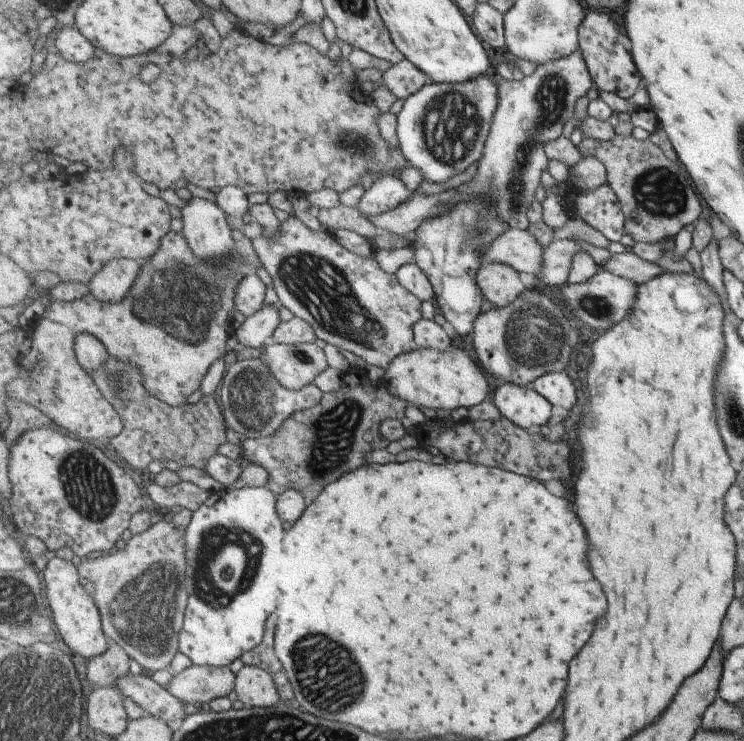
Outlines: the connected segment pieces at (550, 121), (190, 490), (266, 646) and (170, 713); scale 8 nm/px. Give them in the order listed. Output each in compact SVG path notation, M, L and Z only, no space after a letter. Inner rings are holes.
M577 50L567 58L540 64L536 67L536 71L531 76L523 77L521 80L501 79L499 81L500 103L493 119L493 126L484 148L484 155L478 162L478 171L475 177L467 183L448 189L439 194L421 194L415 193L409 202L401 204L397 210L379 214L379 216L367 216L367 218L376 224L379 229L395 233L399 236L409 236L417 232L419 224L423 224L425 220L449 214L453 210L455 204L459 202L469 202L475 198L489 198L495 204L495 210L499 214L499 218L505 221L511 229L519 228L528 230L532 225L527 218L527 212L535 200L537 188L542 184L542 176L548 172L548 166L551 162L545 154L545 144L551 140L557 140L563 132L565 126L570 120L575 119L575 104L581 96L585 96L587 91L596 86L592 73L589 72L588 64L581 50Z
M181 481L171 487L162 487L159 483L147 484L149 498L158 505L160 510L181 506L193 513L207 502L210 493L189 481Z
M273 613L266 623L266 631L263 642L255 650L242 656L241 660L245 665L257 666L263 670L276 675L281 670L281 662L275 656L273 650L273 636L275 636L275 626L277 626L277 616Z
M125 674L115 688L141 707L144 714L156 716L165 722L183 721L188 716L185 703L150 677Z

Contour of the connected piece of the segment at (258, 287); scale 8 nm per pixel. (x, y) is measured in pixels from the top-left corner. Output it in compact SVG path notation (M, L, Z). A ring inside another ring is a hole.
M249 271L237 288L236 306L246 318L259 312L265 304L265 284L253 271Z

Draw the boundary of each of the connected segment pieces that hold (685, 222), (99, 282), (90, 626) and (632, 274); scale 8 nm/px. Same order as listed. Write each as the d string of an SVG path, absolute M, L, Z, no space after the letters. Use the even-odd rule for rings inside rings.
M631 135L613 136L607 142L585 138L578 149L585 159L595 156L607 166L607 183L620 197L627 216L625 232L637 243L661 244L703 216L703 199L695 185L689 184L679 162L673 162L651 140L637 140Z
M119 258L111 260L109 264L97 272L89 280L91 293L101 302L121 302L125 300L133 286L137 283L137 276L141 272L142 261Z
M50 555L44 573L46 588L44 596L49 600L49 606L53 610L54 622L58 628L59 640L63 638L63 644L67 650L83 657L92 658L105 654L109 638L104 631L102 624L101 610L97 606L97 600L93 596L88 584L80 576L79 566L73 562Z
M624 251L619 254L612 254L609 261L600 266L602 270L609 270L611 274L633 280L637 285L645 284L657 276L661 276L663 271L654 262L643 260L633 251Z

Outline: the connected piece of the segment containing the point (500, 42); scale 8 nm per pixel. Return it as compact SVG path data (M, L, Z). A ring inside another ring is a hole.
M478 2L477 10L471 18L477 34L481 36L481 40L485 40L485 44L489 44L497 51L506 49L504 14L489 3Z

